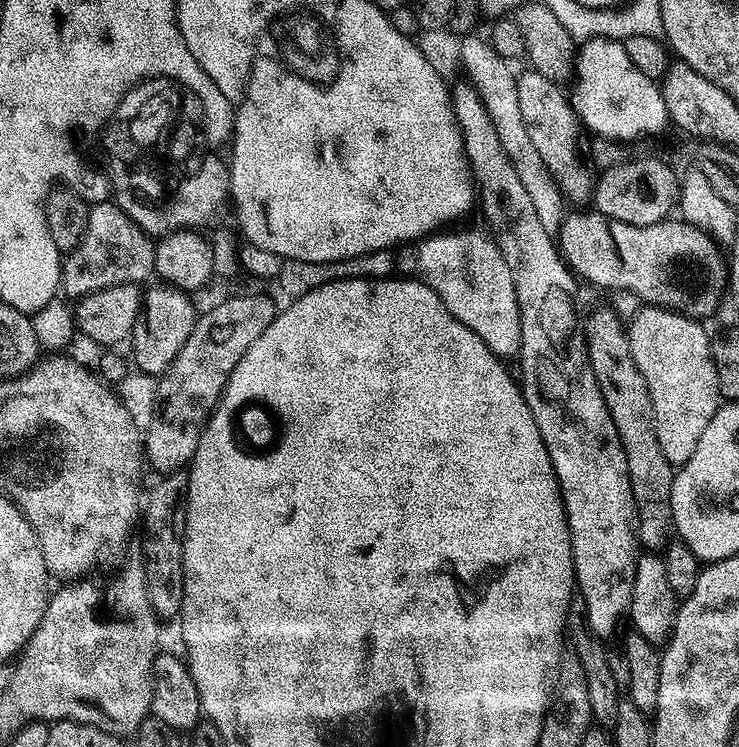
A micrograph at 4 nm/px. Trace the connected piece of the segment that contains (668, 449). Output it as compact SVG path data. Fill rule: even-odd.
M644 306L626 328L630 354L650 390L658 446L673 466L684 464L694 454L698 438L702 438L722 403L710 332L700 324L699 319L668 308Z

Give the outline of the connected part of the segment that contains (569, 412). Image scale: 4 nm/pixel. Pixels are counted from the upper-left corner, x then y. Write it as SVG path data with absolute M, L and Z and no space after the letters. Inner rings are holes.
M461 80L456 86L455 84L452 86L450 91L452 94L452 108L456 111L456 121L460 124L460 133L464 139L464 153L468 159L468 167L472 169L472 179L478 189L478 208L484 211L484 216L488 219L489 226L492 227L492 229L490 229L491 235L494 237L496 245L500 247L502 258L506 258L506 266L510 266L510 274L514 278L514 290L516 291L518 306L520 307L520 326L522 328L520 350L518 353L518 361L520 360L518 380L522 385L526 402L530 406L530 414L534 414L534 422L538 422L538 430L542 434L542 442L550 454L550 462L554 466L554 474L558 478L558 486L560 487L560 493L564 499L564 513L568 519L570 542L572 543L572 568L576 572L575 587L586 600L588 627L591 628L593 635L599 638L609 638L608 636L615 634L616 627L620 624L620 615L622 615L623 612L625 615L632 606L632 591L634 590L636 562L638 559L636 503L634 502L634 490L630 482L624 447L620 441L618 430L614 426L614 418L602 398L600 383L594 378L594 370L592 369L592 363L588 357L586 332L582 327L582 316L580 320L579 314L576 313L576 304L572 301L576 296L576 284L578 285L578 280L570 271L568 264L565 263L553 233L547 232L544 227L542 227L542 221L538 219L538 214L534 210L530 194L526 194L526 189L522 186L522 178L518 178L518 172L514 170L514 166L510 162L508 155L502 150L502 144L498 142L498 132L494 130L494 124L490 122L490 116L484 108L484 104L481 102L480 95L477 94L476 88L473 87L472 84L469 84L468 81Z

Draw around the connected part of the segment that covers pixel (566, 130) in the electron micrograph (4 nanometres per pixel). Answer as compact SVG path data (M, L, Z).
M527 71L516 76L516 89L518 106L521 107L522 120L529 131L530 142L533 142L535 150L541 155L543 164L550 170L565 199L571 203L589 201L594 192L594 176L591 176L580 158L582 126L569 93L564 93L557 81L546 78L542 73Z

